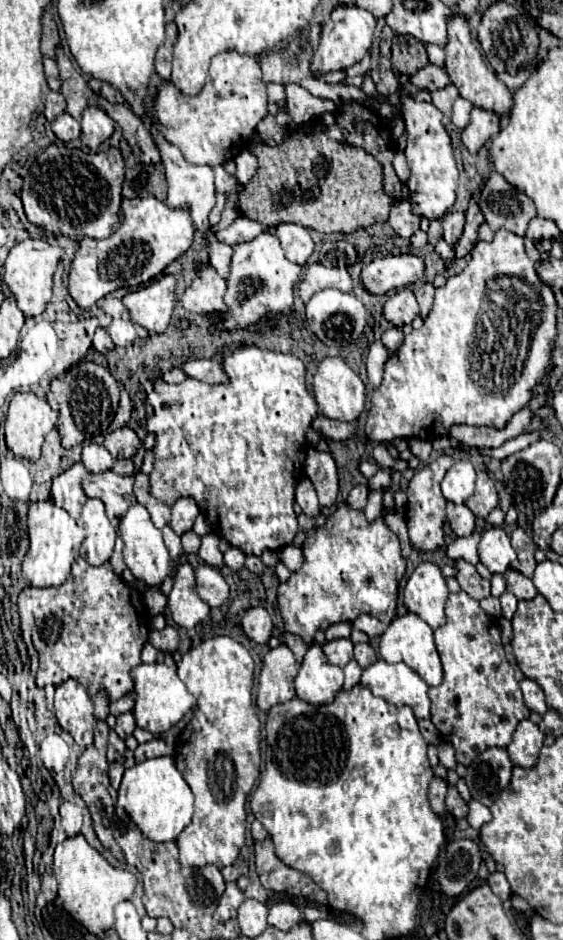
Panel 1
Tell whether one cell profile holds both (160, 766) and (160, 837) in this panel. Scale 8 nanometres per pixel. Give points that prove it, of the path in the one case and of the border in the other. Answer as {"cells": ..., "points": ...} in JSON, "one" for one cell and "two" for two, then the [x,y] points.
{"cells":"one","points":[[162,810]]}

